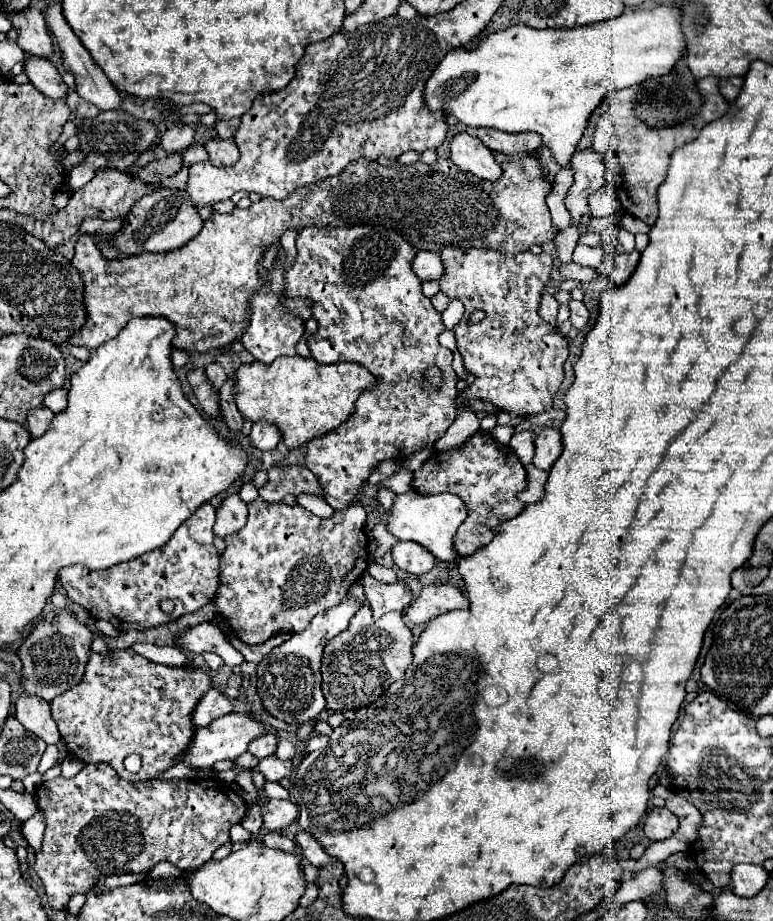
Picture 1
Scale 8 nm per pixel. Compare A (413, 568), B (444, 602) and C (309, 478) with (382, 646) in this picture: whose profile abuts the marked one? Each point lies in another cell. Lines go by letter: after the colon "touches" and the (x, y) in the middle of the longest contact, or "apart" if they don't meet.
A: apart
B: touches (404, 619)
C: apart

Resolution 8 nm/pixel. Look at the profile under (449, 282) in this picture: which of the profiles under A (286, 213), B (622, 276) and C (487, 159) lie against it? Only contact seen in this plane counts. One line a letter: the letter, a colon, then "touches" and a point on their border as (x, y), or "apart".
A: touches (484, 248)
B: apart
C: apart

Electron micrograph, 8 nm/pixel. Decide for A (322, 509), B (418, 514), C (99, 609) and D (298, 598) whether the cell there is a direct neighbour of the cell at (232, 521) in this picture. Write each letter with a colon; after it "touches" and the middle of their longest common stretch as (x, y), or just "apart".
A: apart
B: apart
C: touches (214, 522)
D: touches (243, 525)

